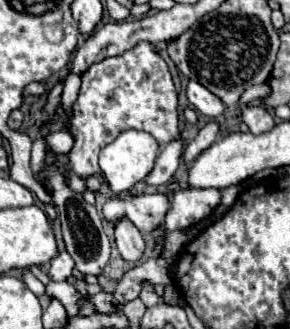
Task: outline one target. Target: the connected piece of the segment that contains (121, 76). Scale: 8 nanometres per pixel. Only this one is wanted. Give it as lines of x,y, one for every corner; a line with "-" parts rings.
141,42
121,56
93,64
81,80
81,92
73,106
75,114
69,120
71,134
75,136
69,162
79,176
99,172
99,150
111,144
123,130
135,128
149,132
157,138
157,142
161,142
161,146
179,138
177,90
165,60
153,52
149,42

